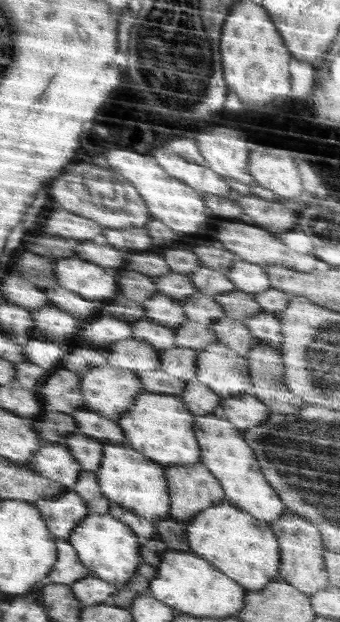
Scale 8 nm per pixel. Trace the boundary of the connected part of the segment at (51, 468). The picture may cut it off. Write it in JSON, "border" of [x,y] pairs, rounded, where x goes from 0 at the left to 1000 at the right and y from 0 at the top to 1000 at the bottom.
{"border":[[[141,712],[103,738],[79,743],[74,749],[203,781],[221,781],[250,757],[238,743],[212,730],[212,722],[191,712]]]}

